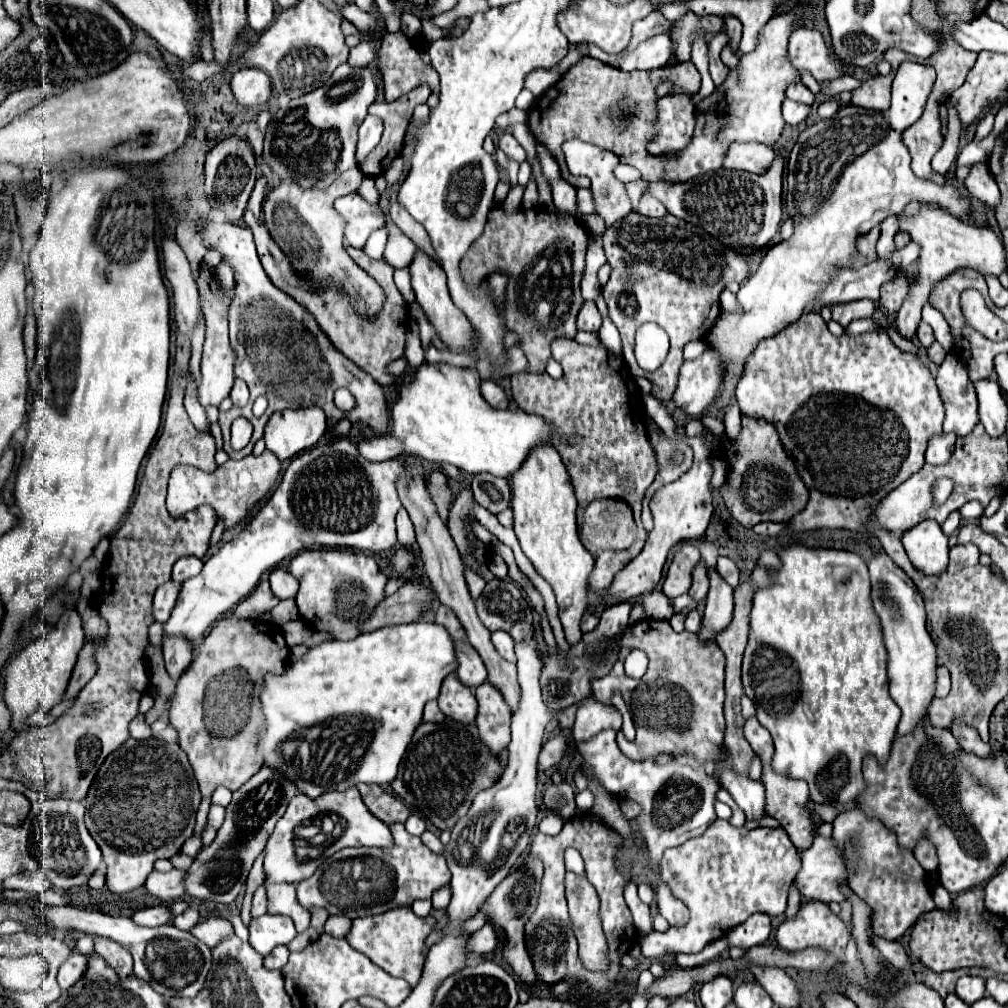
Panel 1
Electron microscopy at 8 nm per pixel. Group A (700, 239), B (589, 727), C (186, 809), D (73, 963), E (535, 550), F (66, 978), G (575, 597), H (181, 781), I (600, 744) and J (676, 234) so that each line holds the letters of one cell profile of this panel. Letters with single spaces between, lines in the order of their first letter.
A J
B
C H
D F
E G
I

